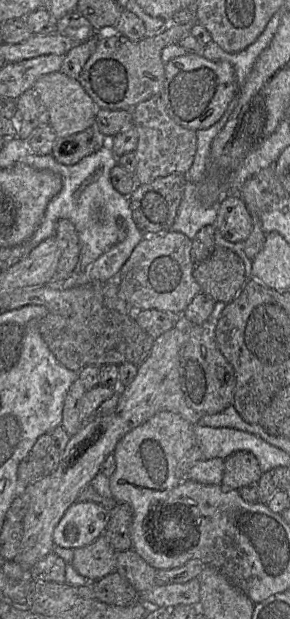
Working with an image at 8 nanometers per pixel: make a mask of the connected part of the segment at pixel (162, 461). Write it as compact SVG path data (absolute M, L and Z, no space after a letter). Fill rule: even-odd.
M161 411L157 414L155 414L153 417L151 417L148 421L143 423L142 425L134 428L130 432L128 432L116 445L115 450L113 452L115 456L115 462L116 462L116 469L111 477L109 477L109 484L110 484L110 490L112 492L112 497L117 502L124 502L127 503L133 512L133 521L132 521L132 549L141 557L143 558L150 566L155 568L156 570L160 569L172 569L183 566L186 562L188 562L191 559L194 559L194 550L191 550L191 547L189 547L189 550L184 552L183 554L180 554L178 556L169 557L164 555L162 552L156 551L152 547L152 541L150 540L150 532L147 531L147 514L150 510L150 508L153 505L157 505L159 502L164 502L167 500L168 495L170 491L181 481L176 477L176 468L181 461L181 459L184 457L184 455L196 445L196 438L193 431L193 426L191 423L186 421L184 418L182 418L180 415L169 412L169 411Z

